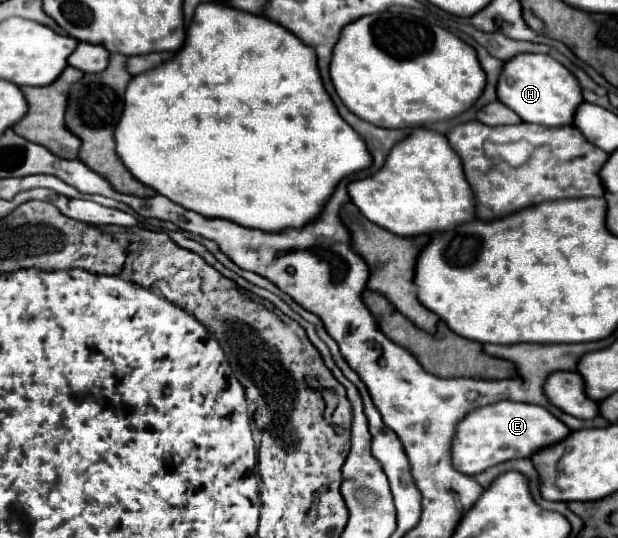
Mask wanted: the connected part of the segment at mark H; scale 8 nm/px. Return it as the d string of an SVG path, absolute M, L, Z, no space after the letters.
M518 54L512 62L504 62L496 94L500 102L520 114L522 122L542 124L548 128L572 124L574 112L582 102L578 80L558 60L546 54Z

